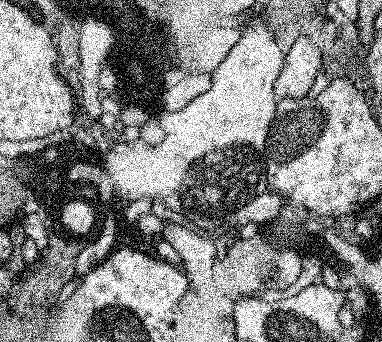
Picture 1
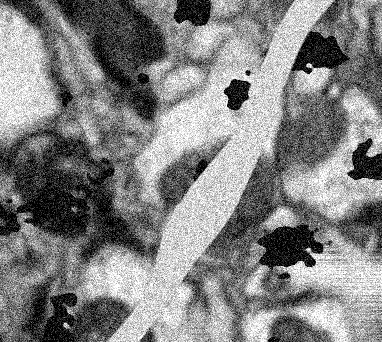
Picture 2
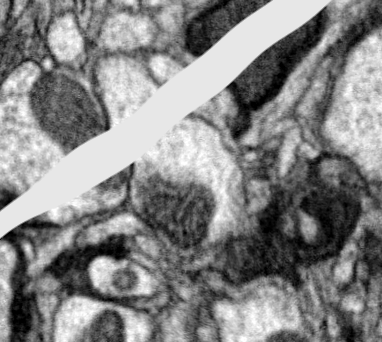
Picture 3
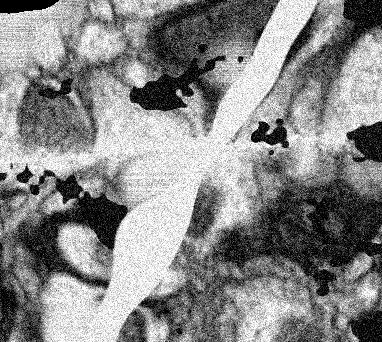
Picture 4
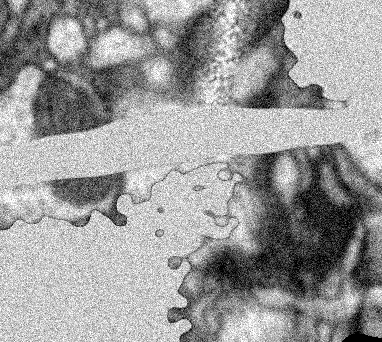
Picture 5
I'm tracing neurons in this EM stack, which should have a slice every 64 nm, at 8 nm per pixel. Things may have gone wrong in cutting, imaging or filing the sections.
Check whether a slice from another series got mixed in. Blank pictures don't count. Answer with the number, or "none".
none

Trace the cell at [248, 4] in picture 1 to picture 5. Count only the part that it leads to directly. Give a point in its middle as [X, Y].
[132, 17]

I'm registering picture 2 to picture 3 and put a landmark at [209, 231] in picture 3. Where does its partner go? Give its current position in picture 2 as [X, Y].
[162, 207]

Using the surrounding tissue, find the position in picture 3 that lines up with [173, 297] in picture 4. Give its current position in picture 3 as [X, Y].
[152, 299]

